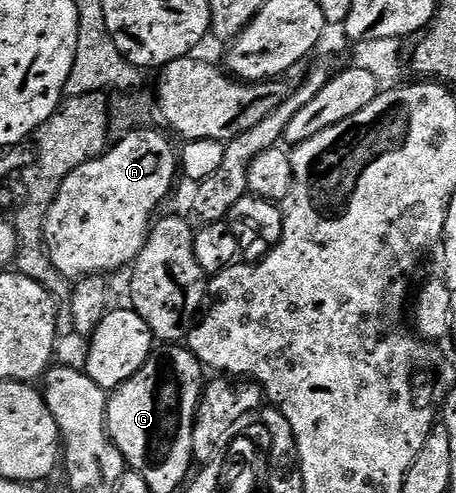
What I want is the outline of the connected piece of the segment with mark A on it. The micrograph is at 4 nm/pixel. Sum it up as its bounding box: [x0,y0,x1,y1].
[45,128,179,280]

